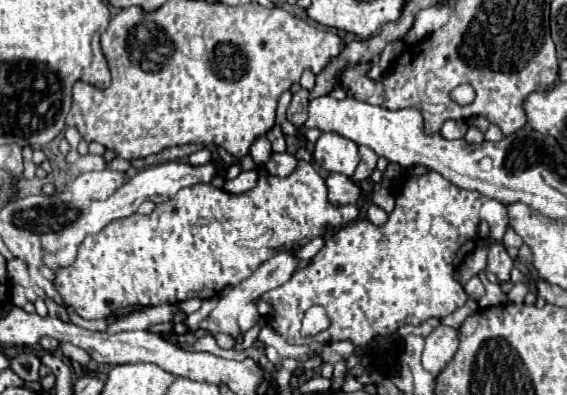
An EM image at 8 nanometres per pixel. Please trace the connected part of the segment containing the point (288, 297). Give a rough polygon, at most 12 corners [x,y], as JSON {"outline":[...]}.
{"outline":[[407,177],[383,227],[355,221],[263,295],[301,337],[367,345],[385,375],[401,325],[467,303],[479,191]]}

